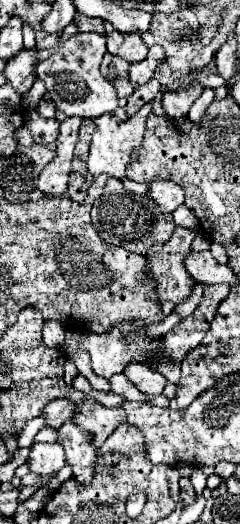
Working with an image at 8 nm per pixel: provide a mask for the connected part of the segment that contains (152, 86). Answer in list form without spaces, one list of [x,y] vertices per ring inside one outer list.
[[[156,78],[148,80],[144,86],[136,88],[134,94],[128,98],[128,104],[126,104],[126,114],[128,116],[134,116],[146,102],[154,100],[154,96],[160,92],[160,82]]]

